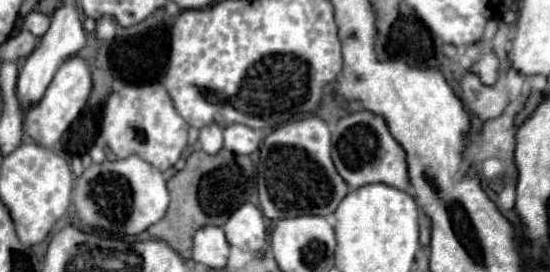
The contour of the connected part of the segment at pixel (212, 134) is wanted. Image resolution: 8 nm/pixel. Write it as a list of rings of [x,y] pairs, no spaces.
[[[209,124],[199,134],[199,146],[207,154],[217,154],[223,148],[223,128],[219,124]]]

